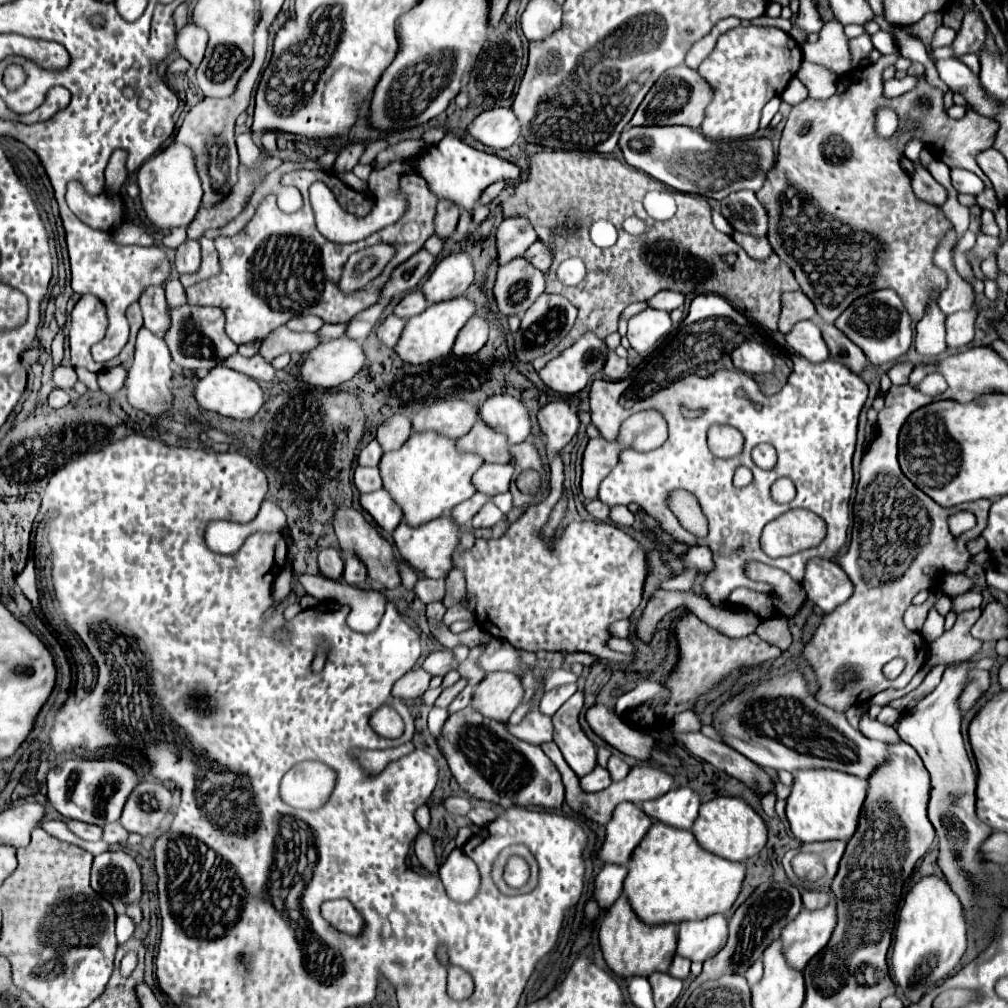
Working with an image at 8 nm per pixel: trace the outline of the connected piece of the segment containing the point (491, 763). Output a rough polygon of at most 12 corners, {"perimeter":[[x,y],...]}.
{"perimeter":[[471,707],[439,747],[475,799],[561,809],[541,747]]}

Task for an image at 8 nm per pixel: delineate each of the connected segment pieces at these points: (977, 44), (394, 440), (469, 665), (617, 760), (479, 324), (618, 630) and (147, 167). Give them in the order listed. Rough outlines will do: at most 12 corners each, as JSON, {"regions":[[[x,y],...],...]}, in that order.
{"regions":[[[975,7],[965,9],[955,57],[979,53],[989,29]],[[393,415],[377,429],[383,451],[399,449],[411,435],[411,419]],[[471,649],[469,659],[457,667],[461,679],[471,687],[483,679],[483,671],[473,663],[477,651]],[[611,755],[607,771],[611,781],[621,781],[629,765],[621,757]],[[473,315],[457,335],[453,353],[475,355],[487,343],[489,323]],[[629,619],[609,627],[611,637],[629,637]],[[171,143],[137,171],[145,217],[187,227],[203,197],[193,153]]]}

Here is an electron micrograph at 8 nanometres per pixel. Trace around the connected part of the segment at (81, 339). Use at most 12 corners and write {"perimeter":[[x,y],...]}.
{"perimeter":[[83,295],[71,311],[71,363],[89,371],[121,365],[95,363],[89,349],[107,329],[105,305]]}

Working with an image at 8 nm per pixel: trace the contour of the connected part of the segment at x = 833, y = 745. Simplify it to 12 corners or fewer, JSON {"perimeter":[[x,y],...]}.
{"perimeter":[[801,673],[749,687],[715,713],[763,769],[869,779],[885,743],[817,703]]}

